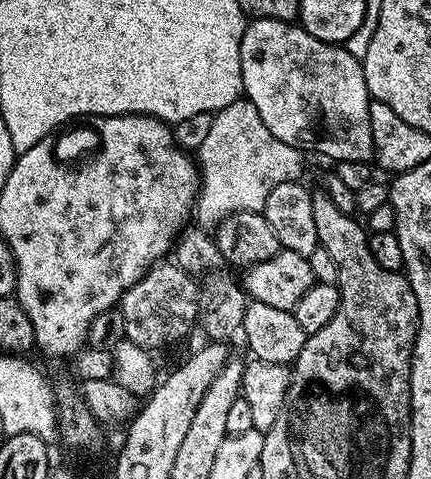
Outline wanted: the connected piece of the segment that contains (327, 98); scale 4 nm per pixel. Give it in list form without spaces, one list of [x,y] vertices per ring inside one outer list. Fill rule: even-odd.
[[[253,17],[246,22],[241,42],[241,86],[244,98],[253,102],[271,133],[287,145],[310,147],[337,163],[373,159],[373,138],[367,118],[371,96],[362,60],[348,52],[345,45],[325,43],[293,21]]]

